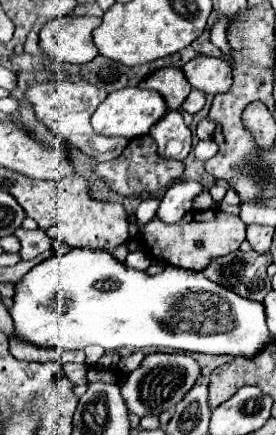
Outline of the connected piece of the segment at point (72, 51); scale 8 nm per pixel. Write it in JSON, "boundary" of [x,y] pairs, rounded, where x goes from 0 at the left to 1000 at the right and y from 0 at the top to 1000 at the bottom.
{"boundary":[[[203,39],[145,67],[145,108],[188,140],[319,145],[355,126],[333,71],[362,53],[362,39]]]}

